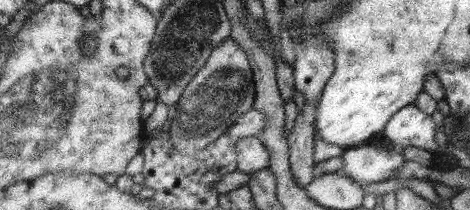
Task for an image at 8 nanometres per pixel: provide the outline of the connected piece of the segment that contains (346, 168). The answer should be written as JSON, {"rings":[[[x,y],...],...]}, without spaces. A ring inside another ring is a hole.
{"rings":[[[366,143],[345,149],[340,157],[340,172],[362,187],[370,182],[390,179],[392,174],[396,174],[396,168],[400,168],[400,164],[405,161],[400,150],[395,147],[379,149]]]}

